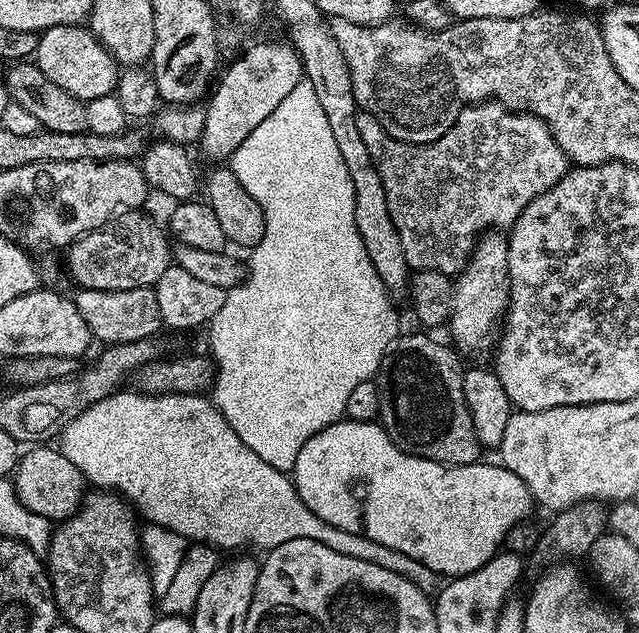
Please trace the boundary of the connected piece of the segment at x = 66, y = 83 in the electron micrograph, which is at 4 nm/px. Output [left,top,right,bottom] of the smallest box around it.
[33,24,121,104]

